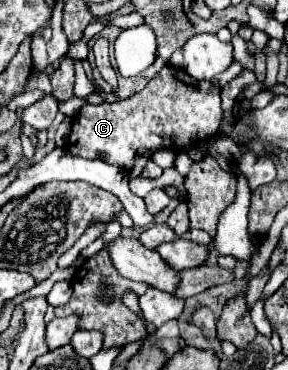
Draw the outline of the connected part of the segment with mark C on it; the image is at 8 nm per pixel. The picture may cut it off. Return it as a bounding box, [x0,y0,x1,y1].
[67,66,223,172]

